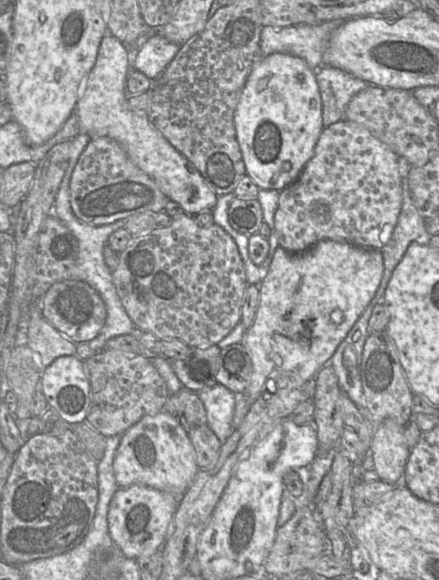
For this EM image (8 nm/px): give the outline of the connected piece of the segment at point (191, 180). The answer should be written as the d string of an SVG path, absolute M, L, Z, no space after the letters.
M103 36L96 61L86 80L85 92L75 107L75 112L79 118L80 132L88 134L90 138L109 137L117 141L126 151L131 161L155 181L168 199L180 204L186 214L198 214L202 211L213 210L218 199L214 189L205 181L191 162L149 123L146 111L133 111L129 107L126 89L129 72L128 54L125 46L114 36Z

